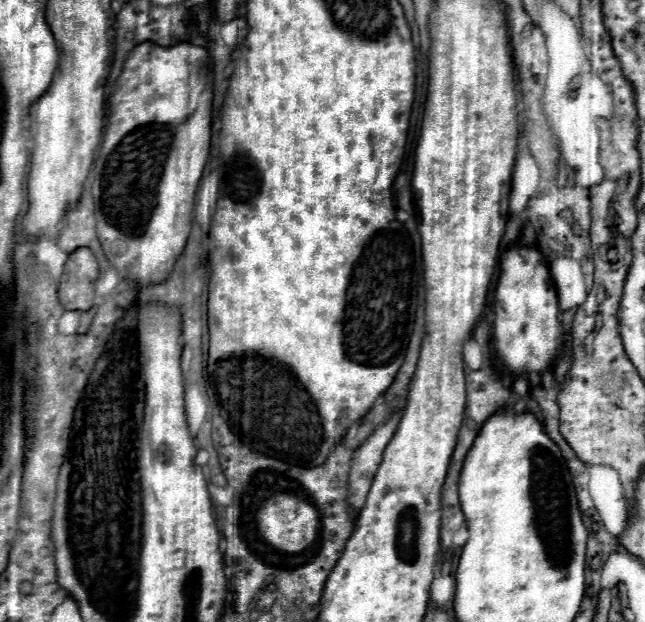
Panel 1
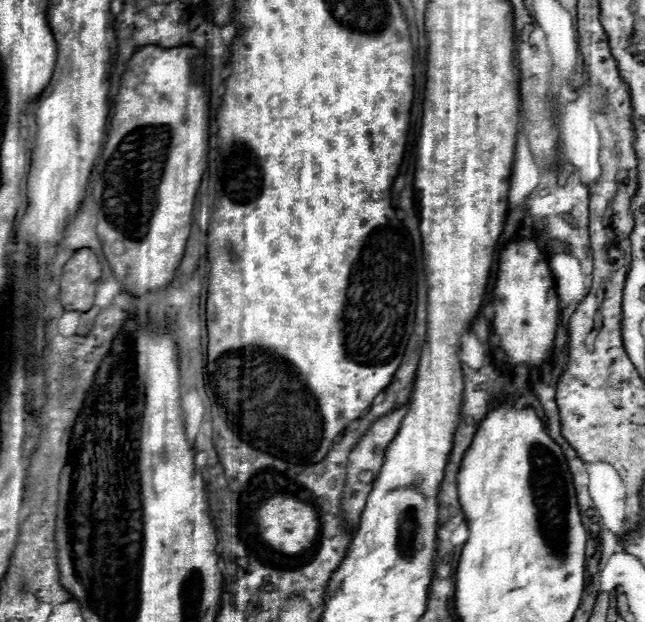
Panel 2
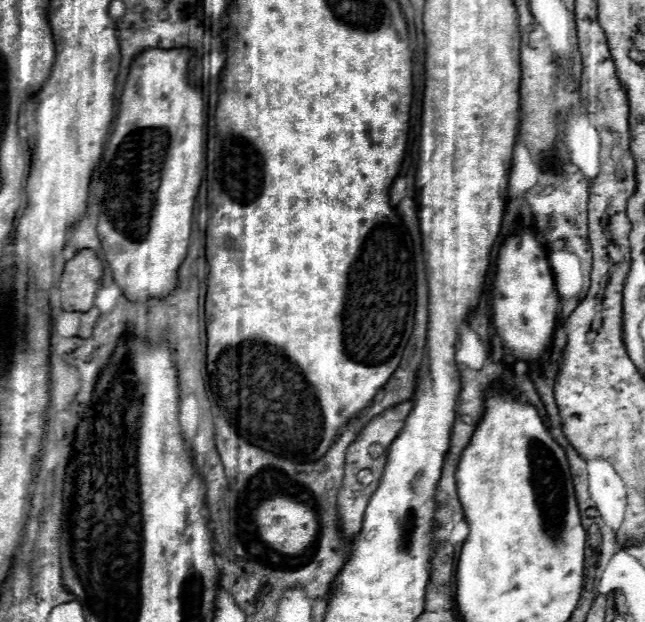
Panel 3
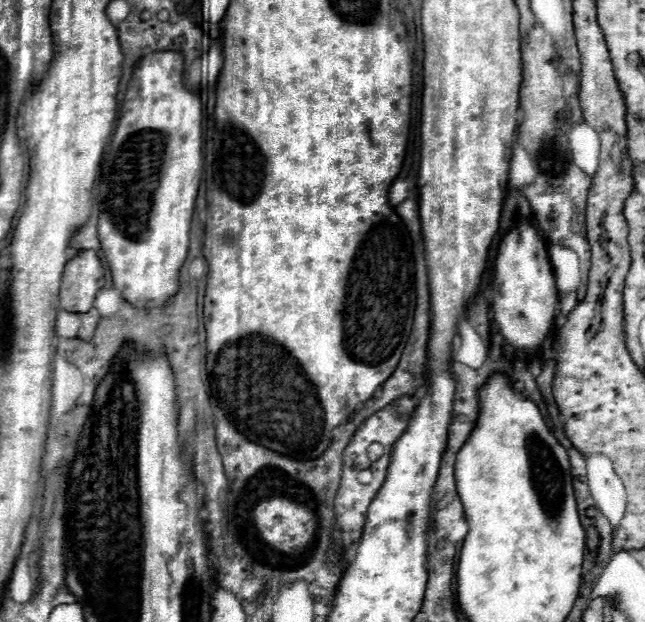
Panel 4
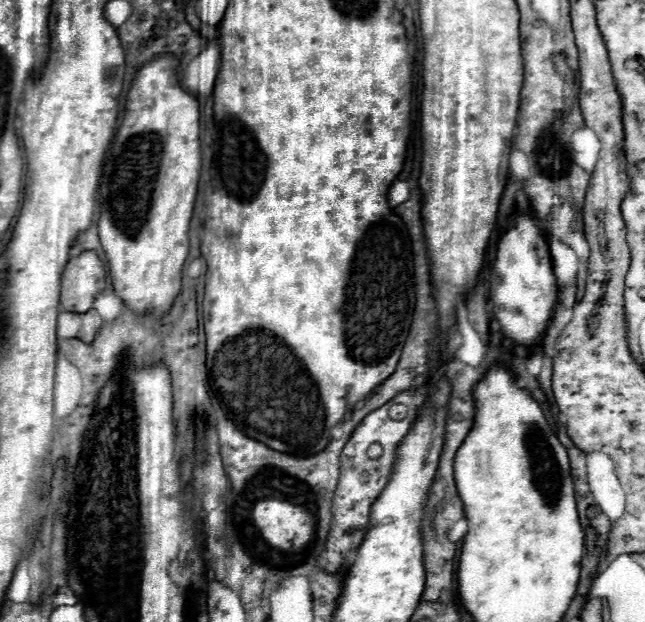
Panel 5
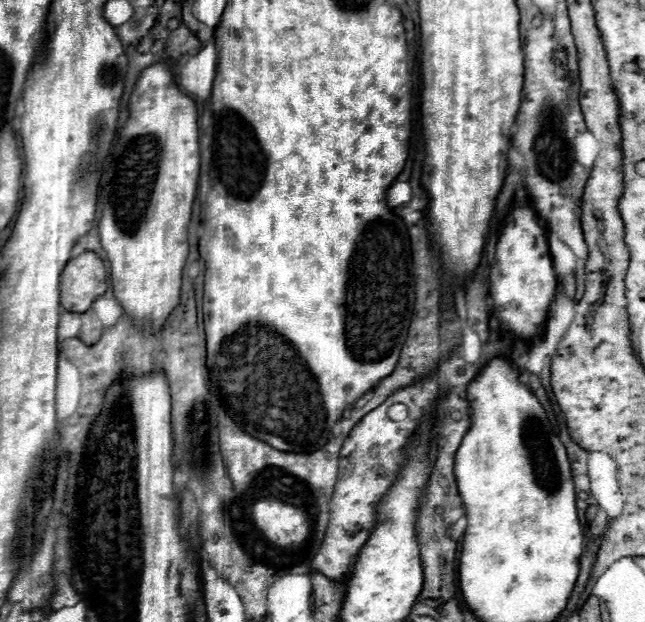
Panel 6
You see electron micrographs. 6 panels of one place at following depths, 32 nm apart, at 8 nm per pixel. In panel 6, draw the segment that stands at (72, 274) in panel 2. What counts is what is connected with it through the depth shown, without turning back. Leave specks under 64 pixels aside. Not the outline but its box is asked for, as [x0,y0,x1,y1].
[60,252,106,312]

